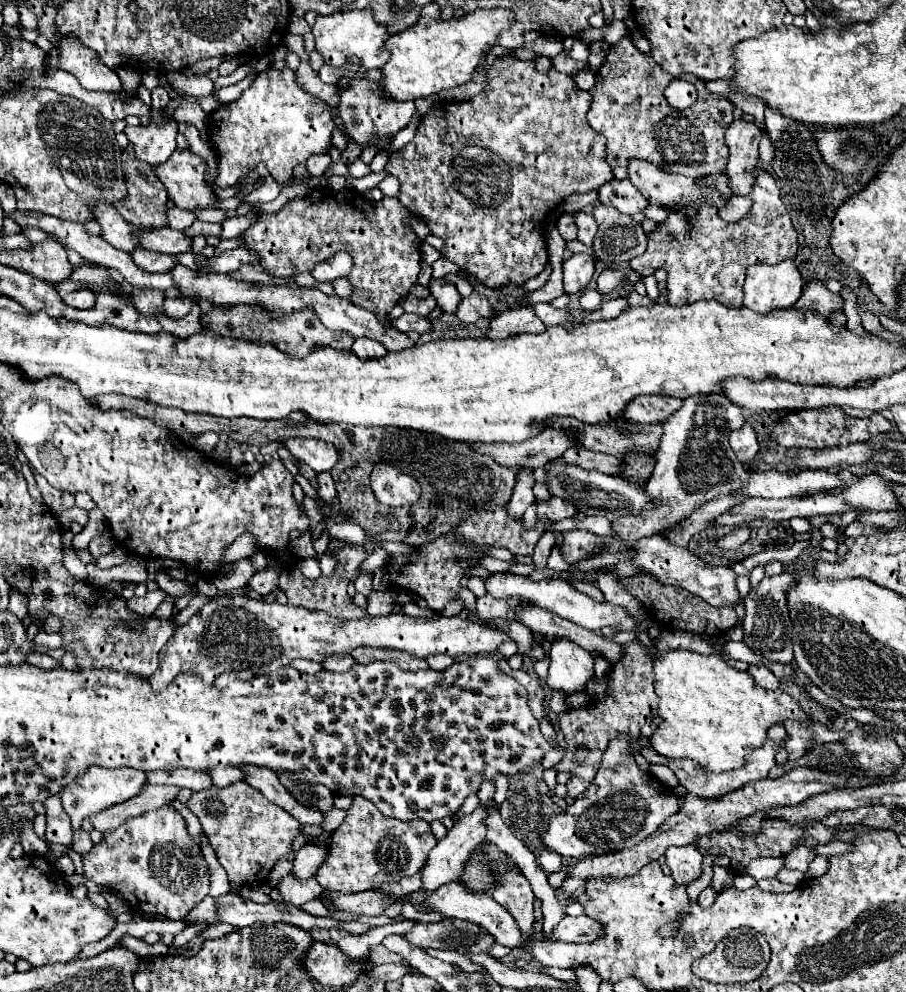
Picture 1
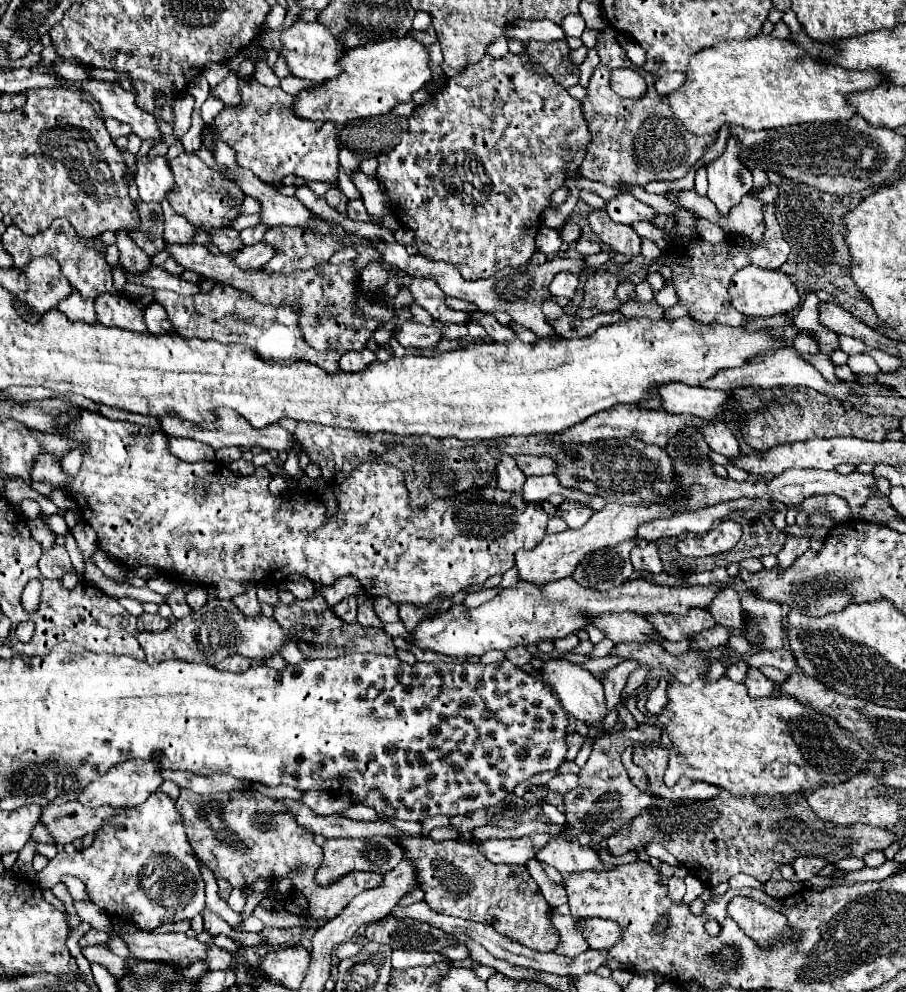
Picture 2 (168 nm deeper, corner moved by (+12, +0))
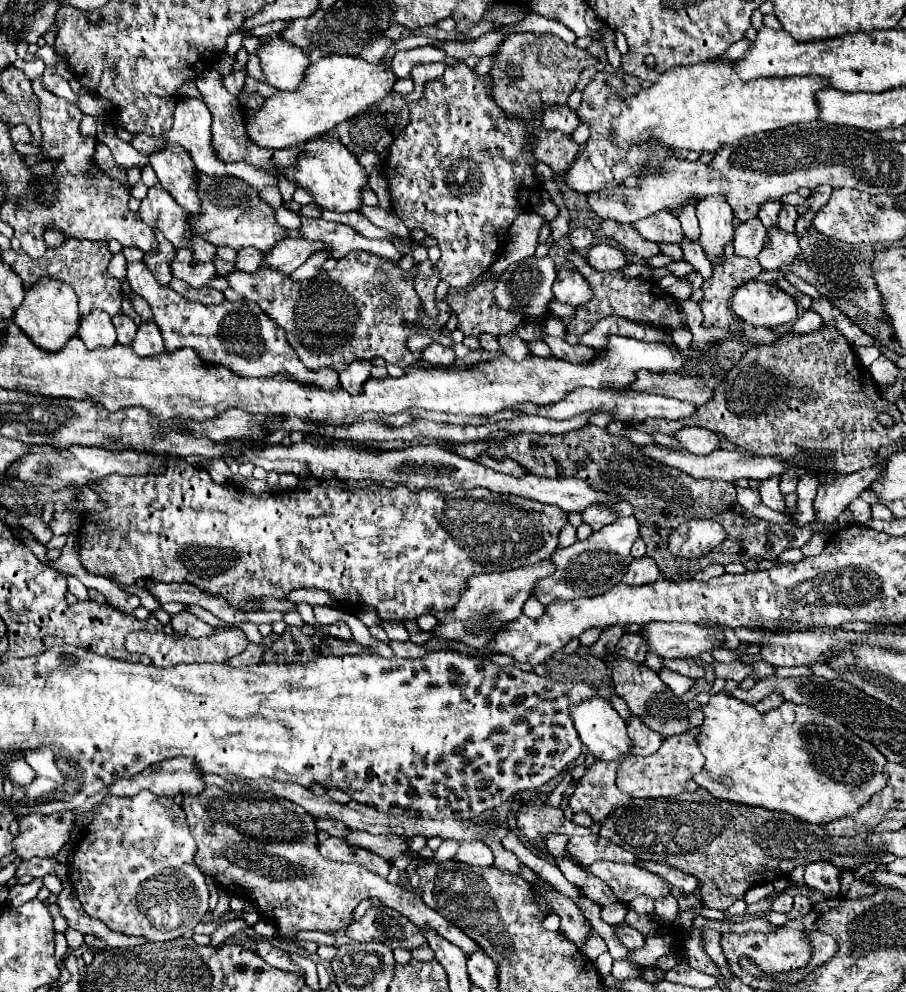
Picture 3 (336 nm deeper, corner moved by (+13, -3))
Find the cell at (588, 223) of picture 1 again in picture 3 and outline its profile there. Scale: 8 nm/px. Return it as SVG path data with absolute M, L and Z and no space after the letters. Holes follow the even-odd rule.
M596 244L588 252L588 264L596 270L620 270L626 266L624 254L610 244Z

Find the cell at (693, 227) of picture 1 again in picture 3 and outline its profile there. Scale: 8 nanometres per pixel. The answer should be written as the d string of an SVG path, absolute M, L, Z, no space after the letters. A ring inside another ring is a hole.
M728 256L726 260L720 260L720 264L714 264L712 278L704 280L702 292L704 298L698 302L702 314L704 314L704 328L728 328L736 316L730 310L730 298L732 290L752 278L756 278L762 272L756 258L738 258Z

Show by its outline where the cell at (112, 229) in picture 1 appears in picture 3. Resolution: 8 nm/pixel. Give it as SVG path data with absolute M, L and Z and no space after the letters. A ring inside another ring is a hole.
M142 260L128 262L126 278L130 282L132 292L140 294L150 304L154 322L160 326L160 332L164 336L164 348L168 352L190 346L200 352L202 360L210 360L210 364L224 364L232 368L232 372L240 372L242 376L260 378L284 372L296 380L304 380L306 384L318 384L320 388L338 386L336 370L322 368L312 372L310 368L306 368L296 356L296 350L288 344L284 328L280 328L264 310L260 310L250 300L224 300L222 304L210 306L190 302L184 296L176 294L172 288L162 288Z

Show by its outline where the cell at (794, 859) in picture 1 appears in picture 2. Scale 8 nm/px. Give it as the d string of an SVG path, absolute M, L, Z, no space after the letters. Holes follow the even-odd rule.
M799 857L793 863L793 869L801 881L807 881L807 879L815 877L825 865L827 865L827 861L821 861L821 857Z

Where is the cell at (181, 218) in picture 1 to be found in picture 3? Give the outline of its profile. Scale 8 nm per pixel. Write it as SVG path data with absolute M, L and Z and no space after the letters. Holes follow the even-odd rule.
M190 236L190 250L194 252L196 260L200 262L210 262L216 256L216 246L208 244L206 240L202 240L200 236Z

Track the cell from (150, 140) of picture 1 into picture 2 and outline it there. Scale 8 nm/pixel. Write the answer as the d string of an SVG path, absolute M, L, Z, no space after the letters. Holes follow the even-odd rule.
M155 157L155 159L143 159L137 163L137 187L139 187L139 197L141 201L157 201L161 203L167 193L173 189L173 173L169 169L169 163L165 157Z

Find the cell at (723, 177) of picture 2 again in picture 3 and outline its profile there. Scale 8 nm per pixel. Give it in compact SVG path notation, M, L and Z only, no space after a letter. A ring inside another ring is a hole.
M724 194L708 196L696 204L696 214L700 220L700 244L712 264L722 256L722 248L732 240L732 208Z

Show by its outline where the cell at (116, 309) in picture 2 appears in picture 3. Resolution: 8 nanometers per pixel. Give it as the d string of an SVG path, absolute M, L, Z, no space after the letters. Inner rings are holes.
M116 314L116 316L112 316L112 324L114 324L116 332L118 332L118 342L130 346L136 332L138 332L138 326L134 324L134 320L130 316L126 316L126 314Z

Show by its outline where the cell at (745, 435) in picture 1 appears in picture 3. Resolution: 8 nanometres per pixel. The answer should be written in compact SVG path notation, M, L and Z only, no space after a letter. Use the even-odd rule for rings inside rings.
M682 428L674 434L684 446L688 452L692 454L708 454L708 452L714 452L716 448L720 448L720 440L718 440L718 434L716 432L710 432L706 428Z

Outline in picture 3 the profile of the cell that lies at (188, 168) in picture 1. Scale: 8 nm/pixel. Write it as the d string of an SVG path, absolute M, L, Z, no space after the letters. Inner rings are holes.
M198 174L198 198L202 212L192 214L188 222L196 236L208 240L214 246L232 246L236 250L252 246L260 252L266 252L272 248L272 244L284 238L284 228L274 222L272 208L264 204L258 192L252 192L252 188L248 188L240 178L212 178Z

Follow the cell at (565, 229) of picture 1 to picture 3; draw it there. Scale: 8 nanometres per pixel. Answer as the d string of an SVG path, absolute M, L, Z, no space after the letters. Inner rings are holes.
M574 228L570 232L570 244L574 246L574 250L584 250L592 246L592 232L588 228Z

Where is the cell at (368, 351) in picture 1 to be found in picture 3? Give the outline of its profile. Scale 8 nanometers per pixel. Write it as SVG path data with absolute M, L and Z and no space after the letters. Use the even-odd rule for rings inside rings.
M354 360L348 364L348 368L340 370L340 386L346 388L348 392L360 392L362 384L368 380L372 368L368 360Z

